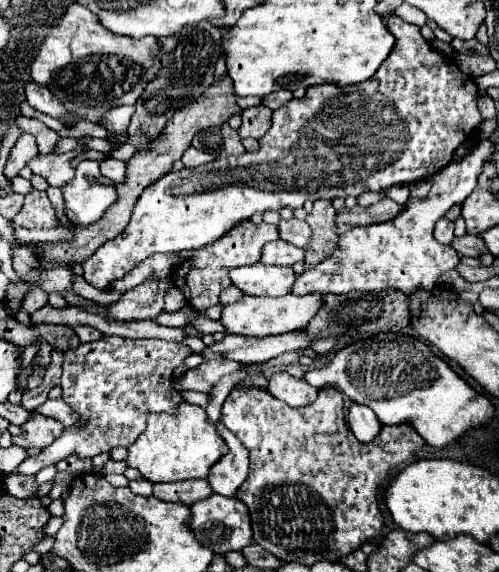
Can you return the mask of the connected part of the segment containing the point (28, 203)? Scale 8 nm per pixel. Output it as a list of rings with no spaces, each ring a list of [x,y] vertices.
[[[32,189],[30,195],[26,195],[22,211],[12,221],[26,229],[58,227],[58,219],[54,215],[54,207],[52,207],[48,195],[44,191],[36,191],[36,189]]]

